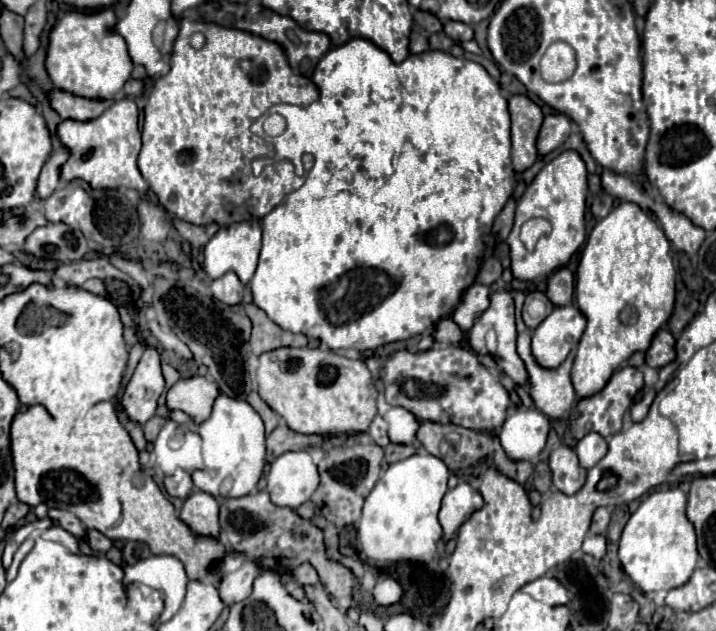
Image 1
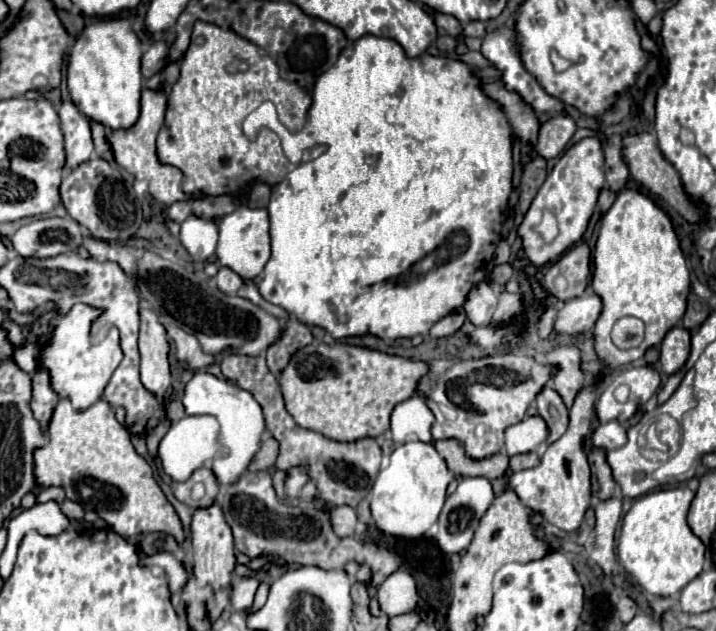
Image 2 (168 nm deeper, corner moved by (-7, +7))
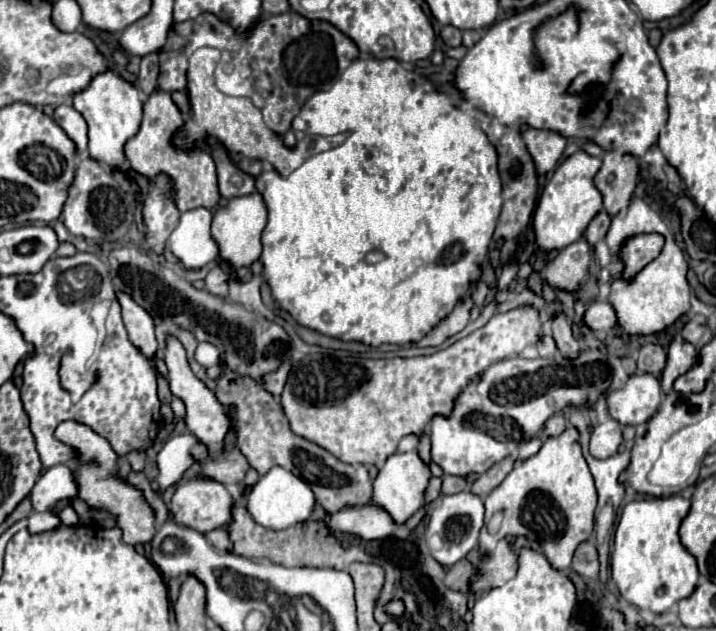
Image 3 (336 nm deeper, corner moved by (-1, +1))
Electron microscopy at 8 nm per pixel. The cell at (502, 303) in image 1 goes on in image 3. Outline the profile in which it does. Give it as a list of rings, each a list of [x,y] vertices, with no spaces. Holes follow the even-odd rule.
[[[555,414],[555,416],[551,416],[551,418],[545,422],[543,434],[545,434],[545,436],[559,436],[565,428],[567,428],[565,416],[563,416],[563,414],[559,414],[559,416]]]

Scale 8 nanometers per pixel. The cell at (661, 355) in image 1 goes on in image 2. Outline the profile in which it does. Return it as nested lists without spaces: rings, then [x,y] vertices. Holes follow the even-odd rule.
[[[675,326],[661,342],[661,364],[667,376],[675,374],[687,362],[691,350],[691,334],[683,326]]]

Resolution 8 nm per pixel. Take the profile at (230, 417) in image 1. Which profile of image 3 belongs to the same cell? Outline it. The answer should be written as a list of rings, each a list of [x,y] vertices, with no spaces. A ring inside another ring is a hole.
[[[169,338],[167,340],[167,350],[165,350],[165,364],[169,368],[169,388],[173,392],[175,398],[179,398],[185,404],[185,424],[187,428],[197,434],[199,442],[203,442],[211,454],[211,458],[217,458],[223,454],[225,450],[225,436],[231,428],[235,428],[235,418],[229,414],[229,410],[225,410],[225,406],[217,400],[215,392],[211,388],[207,388],[207,384],[203,380],[199,380],[187,362],[185,350],[181,346],[181,342],[177,338]]]

